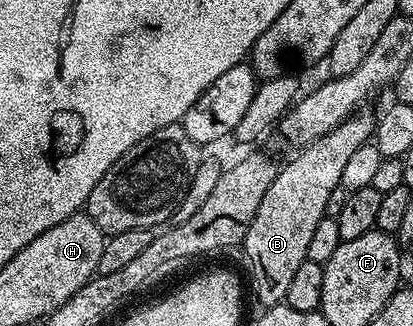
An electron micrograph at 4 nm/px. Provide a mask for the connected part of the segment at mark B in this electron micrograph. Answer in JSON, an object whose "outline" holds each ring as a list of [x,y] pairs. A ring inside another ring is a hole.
{"outline":[[[358,110],[344,123],[331,129],[331,133],[300,148],[297,156],[286,167],[282,166],[275,181],[271,181],[271,189],[267,189],[267,194],[263,196],[243,244],[245,259],[249,262],[249,275],[253,278],[253,291],[262,308],[285,302],[285,294],[294,274],[307,259],[307,249],[315,228],[325,218],[327,201],[333,190],[341,186],[347,160],[354,155],[355,149],[359,149],[359,145],[372,140],[374,126],[374,112]]]}

